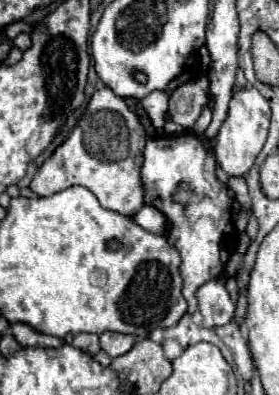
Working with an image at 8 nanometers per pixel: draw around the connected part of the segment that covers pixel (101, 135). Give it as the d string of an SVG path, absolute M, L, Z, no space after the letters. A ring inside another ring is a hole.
M104 87L90 99L84 117L78 121L72 135L38 169L30 189L38 197L48 197L72 185L82 185L90 189L106 209L134 217L144 205L144 185L140 177L142 163L136 163L140 157L140 119L128 109L124 99Z

